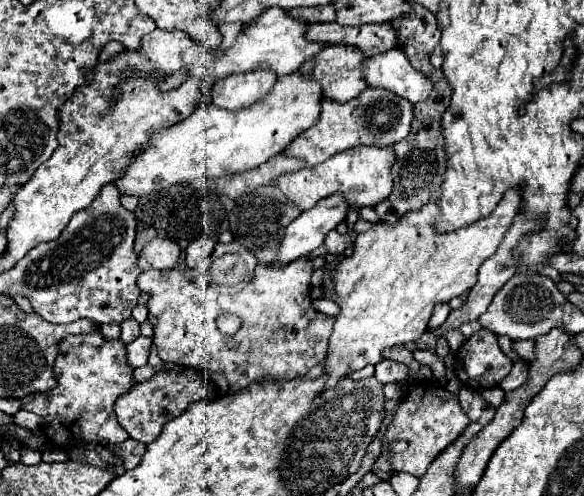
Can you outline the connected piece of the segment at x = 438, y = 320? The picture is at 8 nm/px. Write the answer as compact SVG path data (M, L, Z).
M443 303L443 305L437 305L435 307L435 311L433 311L433 317L431 317L431 329L437 329L439 325L443 325L443 321L447 319L447 315L449 315L449 305L447 303Z

